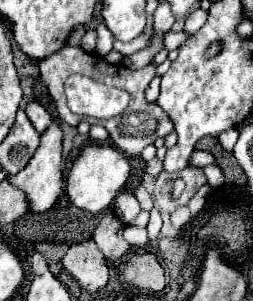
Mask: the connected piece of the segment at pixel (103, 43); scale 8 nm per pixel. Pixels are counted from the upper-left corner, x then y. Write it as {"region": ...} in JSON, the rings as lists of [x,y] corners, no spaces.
{"region":[[[100,23],[96,27],[96,33],[98,33],[98,39],[96,39],[96,55],[104,57],[104,55],[108,55],[112,51],[114,37],[112,37],[112,33],[108,31],[108,27],[104,23]]]}

